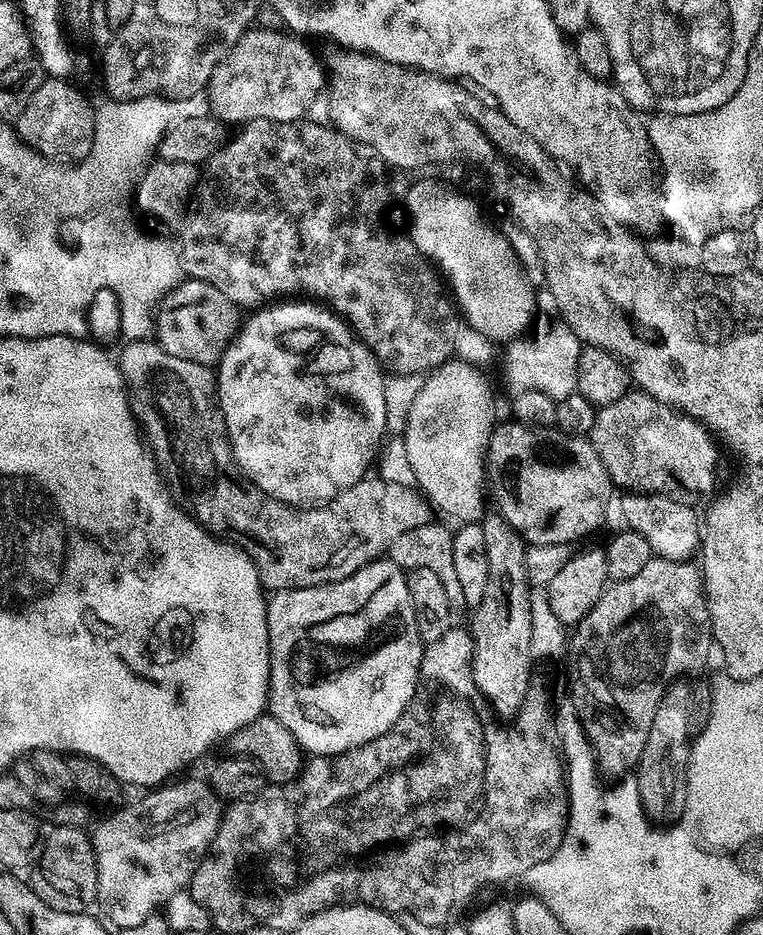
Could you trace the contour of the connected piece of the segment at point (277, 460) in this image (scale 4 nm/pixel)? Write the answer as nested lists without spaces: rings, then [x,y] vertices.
[[[276,302],[253,311],[249,316],[252,317],[249,320],[247,317],[243,321],[242,329],[237,333],[233,344],[224,352],[216,372],[216,399],[220,413],[224,415],[232,456],[244,475],[256,483],[258,490],[262,490],[278,502],[293,506],[315,506],[321,502],[334,500],[339,492],[354,486],[369,475],[388,432],[386,403],[383,398],[386,376],[380,367],[380,362],[361,340],[357,340],[356,333],[339,316],[319,305],[310,302]]]

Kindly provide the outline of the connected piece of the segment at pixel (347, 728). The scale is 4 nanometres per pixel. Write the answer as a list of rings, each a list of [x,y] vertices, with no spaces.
[[[387,558],[371,560],[354,574],[333,584],[319,584],[313,588],[291,588],[285,592],[275,593],[267,601],[267,605],[266,626],[268,627],[268,658],[270,660],[267,711],[274,719],[286,726],[287,730],[290,730],[290,734],[305,753],[312,756],[336,756],[339,752],[349,752],[352,748],[362,746],[386,734],[386,730],[390,730],[394,722],[398,722],[398,718],[404,713],[406,706],[416,693],[416,683],[425,646],[425,641],[421,640],[418,634],[418,622],[410,598],[405,569],[399,568],[394,561]]]

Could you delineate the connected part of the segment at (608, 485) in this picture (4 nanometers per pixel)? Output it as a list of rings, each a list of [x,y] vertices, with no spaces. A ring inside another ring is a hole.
[[[507,423],[495,425],[487,450],[486,476],[490,481],[491,499],[492,496],[496,499],[495,507],[506,518],[506,522],[514,526],[516,533],[524,537],[525,545],[575,545],[575,540],[590,535],[603,522],[608,499],[614,493],[612,479],[608,476],[606,466],[602,466],[602,458],[598,458],[598,450],[594,450],[591,439],[583,435],[569,435],[544,426]]]

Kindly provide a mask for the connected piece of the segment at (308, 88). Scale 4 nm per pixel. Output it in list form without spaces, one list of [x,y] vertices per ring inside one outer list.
[[[259,26],[249,28],[214,66],[206,89],[206,108],[225,125],[242,126],[250,120],[270,120],[274,124],[299,120],[309,115],[308,107],[325,89],[325,73],[298,41],[301,39],[279,31]]]

